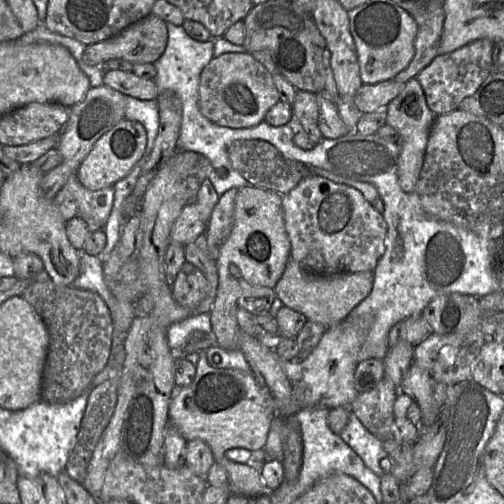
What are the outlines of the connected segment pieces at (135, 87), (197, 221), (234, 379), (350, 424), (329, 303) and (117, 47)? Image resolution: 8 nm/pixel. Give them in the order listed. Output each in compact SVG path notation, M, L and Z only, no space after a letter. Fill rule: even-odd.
M107 71L103 77L103 86L139 100L156 100L158 96L153 80L140 78L133 72Z
M196 203L186 204L171 228L170 240L185 246L204 234L205 229L206 223L201 218Z
M199 353L193 381L185 387L176 388L171 398L169 425L186 441L201 440L210 447L214 461L227 471L231 493L248 497L269 494L258 469L228 460L225 452L232 448L243 448L251 452L264 450L274 418L272 398L252 372L212 367L205 353Z
M351 412L345 427L338 433L362 459L365 466L377 476L389 473L390 459L383 447L383 441L372 435Z
M289 257L274 291L283 307L300 312L307 320L329 328L344 321L351 311L370 294L372 287L373 272L371 271L317 275L306 271Z
M150 14L129 26L116 36L88 45L83 52L82 62L87 66L101 66L111 59L122 59L132 64L153 64L165 51L168 42L166 22Z

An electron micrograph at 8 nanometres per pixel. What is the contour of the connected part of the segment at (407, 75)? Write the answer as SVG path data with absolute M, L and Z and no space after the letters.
M439 7L438 10L431 10L427 13L418 13L418 15L424 15L422 19L422 25L415 38L415 54L410 64L401 72L399 72L393 79L395 82L405 83L411 78L415 78L418 73L428 66L431 61L439 55L439 43L443 31L445 13L443 7Z

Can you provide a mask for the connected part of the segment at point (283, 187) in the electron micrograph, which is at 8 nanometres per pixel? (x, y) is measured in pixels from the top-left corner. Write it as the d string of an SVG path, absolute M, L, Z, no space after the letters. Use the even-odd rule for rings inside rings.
M236 140L227 147L227 155L236 170L251 186L284 195L310 173L305 164L284 157L272 144L263 140Z

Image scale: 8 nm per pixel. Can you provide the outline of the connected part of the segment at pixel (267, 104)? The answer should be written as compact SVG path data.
M225 53L213 58L201 71L198 107L209 121L232 129L254 127L279 102L272 75L250 53Z

